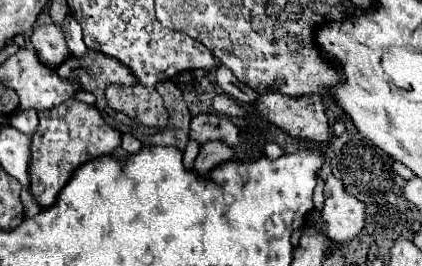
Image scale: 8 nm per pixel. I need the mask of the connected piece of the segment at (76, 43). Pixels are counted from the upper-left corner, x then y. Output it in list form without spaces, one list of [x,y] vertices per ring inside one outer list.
[[[67,16],[61,28],[63,28],[65,40],[67,40],[67,46],[69,46],[69,54],[71,56],[83,56],[87,52],[87,46],[83,44],[83,34],[81,34],[79,22],[73,20],[71,16]]]

